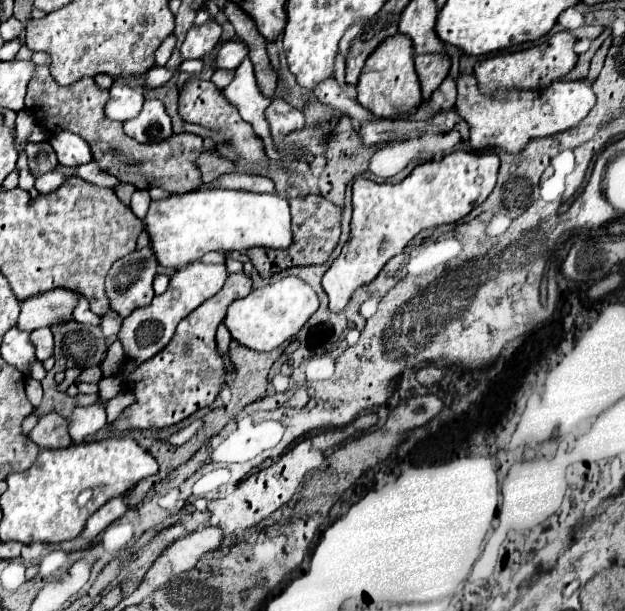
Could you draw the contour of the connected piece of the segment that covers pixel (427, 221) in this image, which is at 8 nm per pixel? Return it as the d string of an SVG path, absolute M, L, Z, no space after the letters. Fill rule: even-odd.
M459 149L439 161L417 165L397 185L357 179L353 183L353 219L349 241L343 245L341 255L333 261L321 281L329 297L329 309L339 313L351 299L353 291L373 281L383 265L391 257L399 255L419 231L455 223L469 215L493 191L497 183L497 171L497 153L473 153Z

